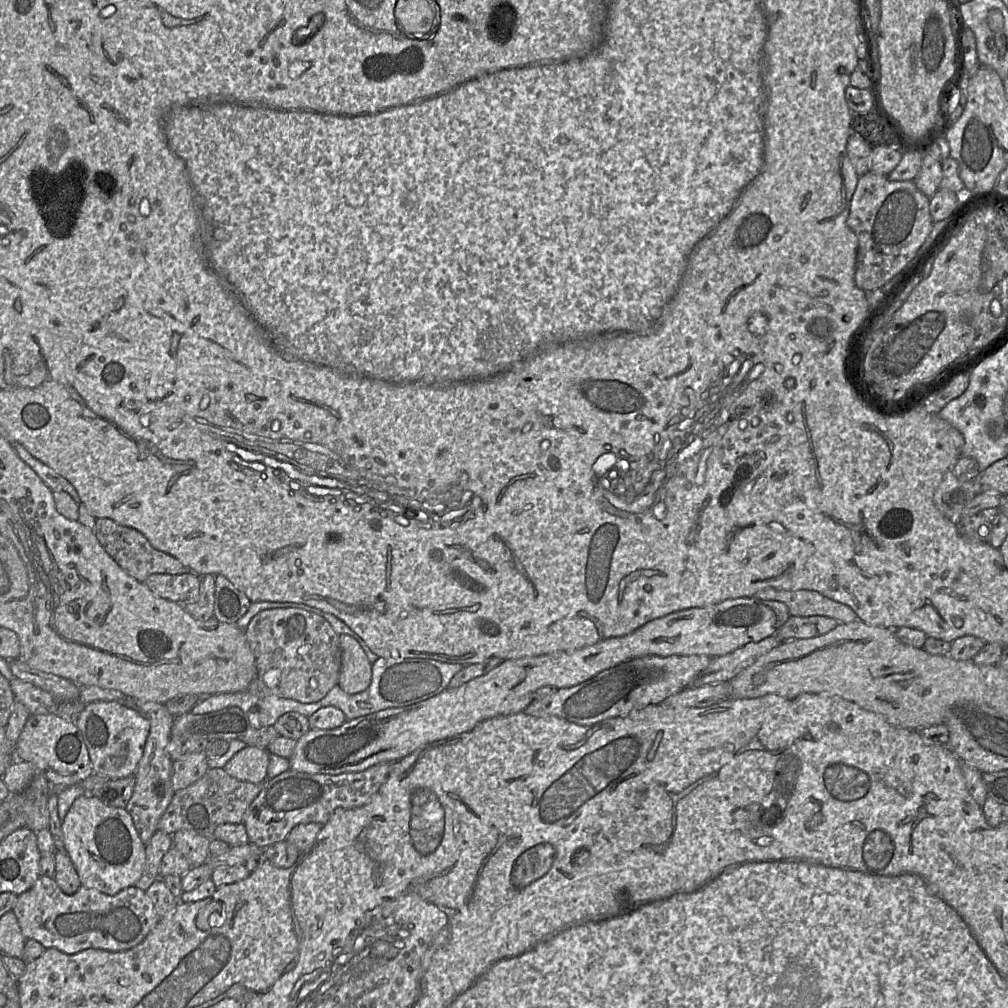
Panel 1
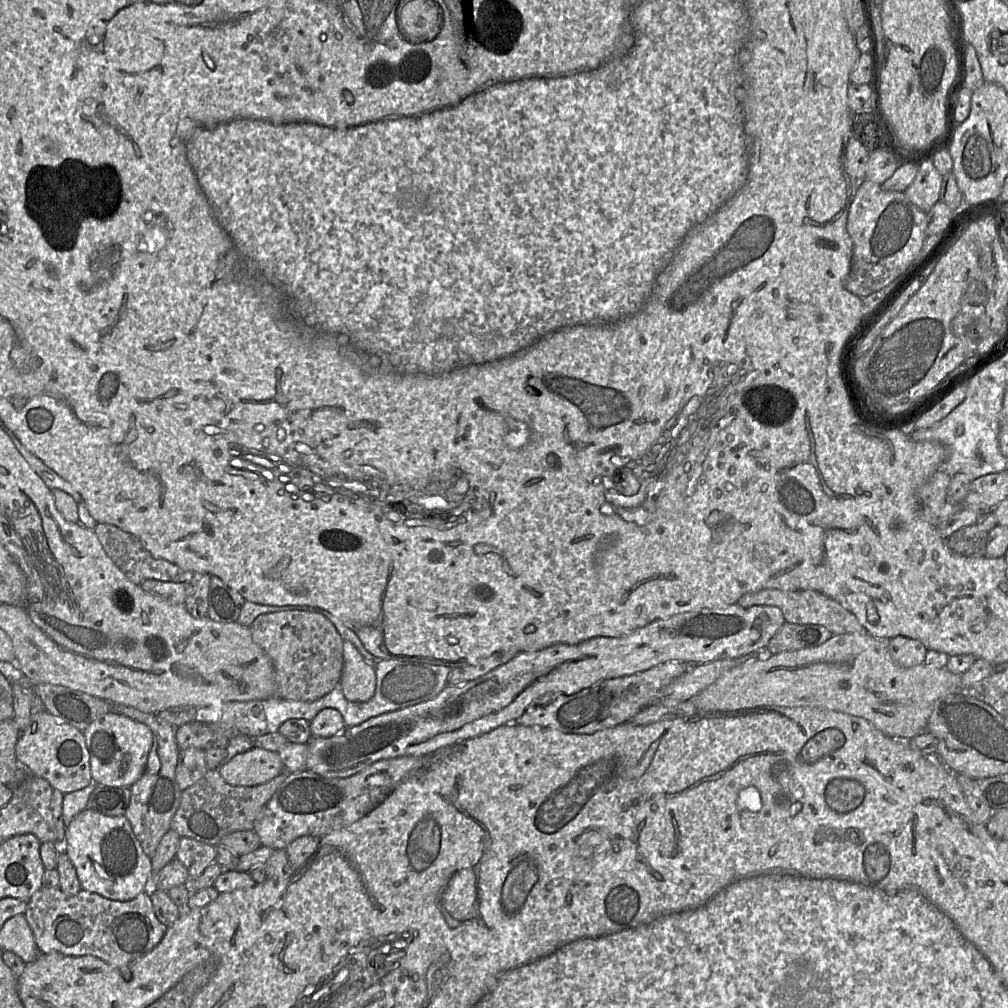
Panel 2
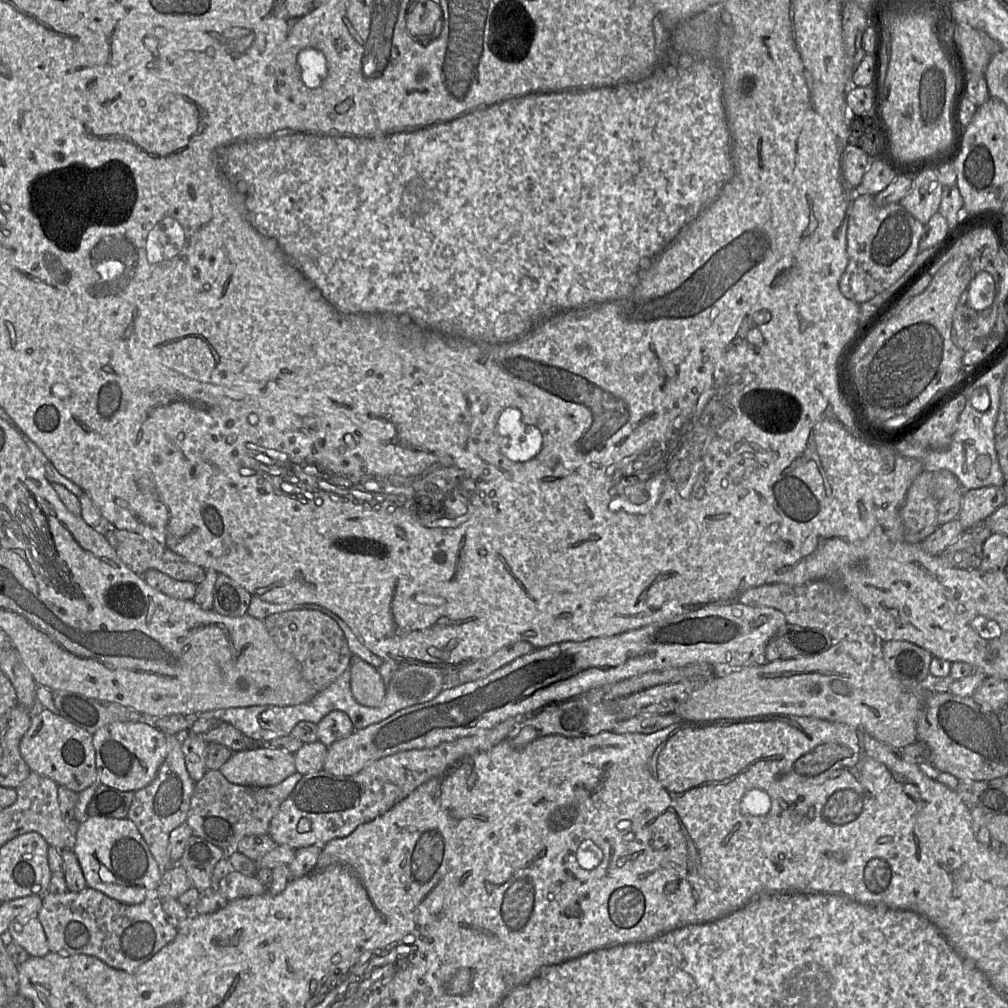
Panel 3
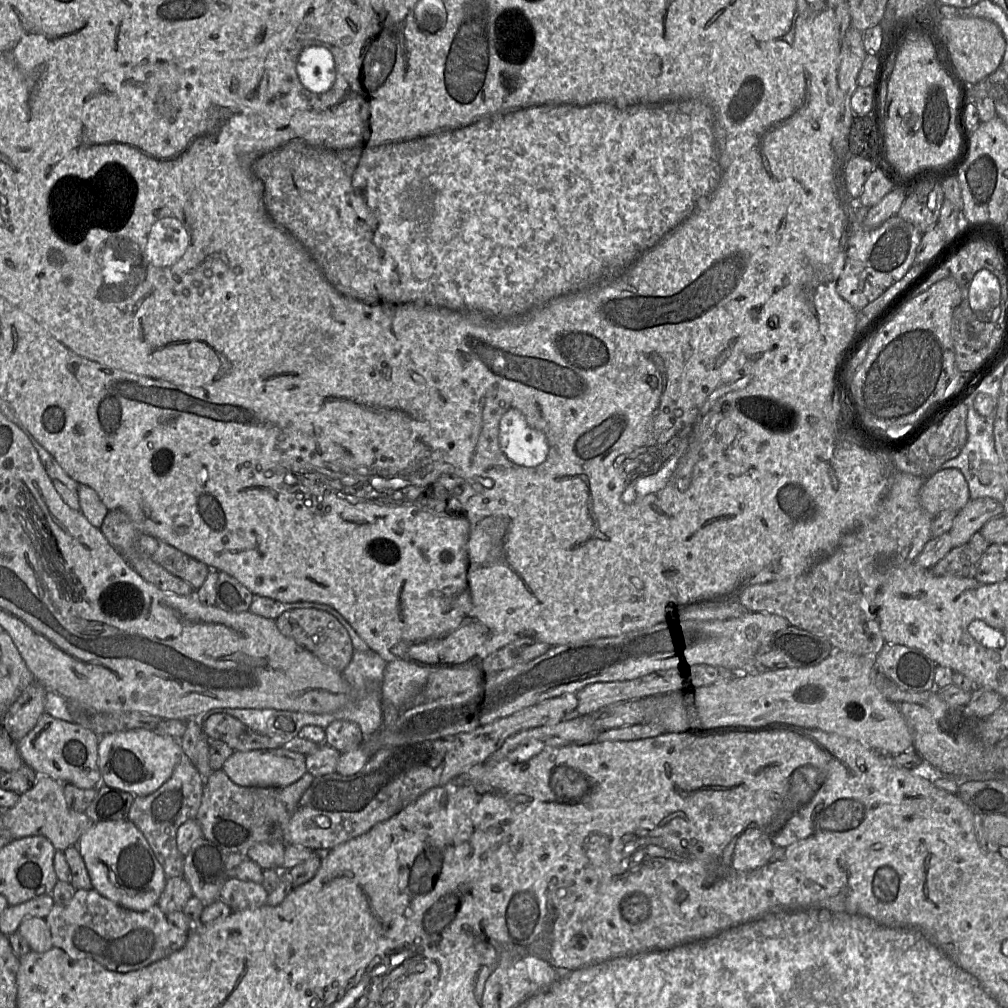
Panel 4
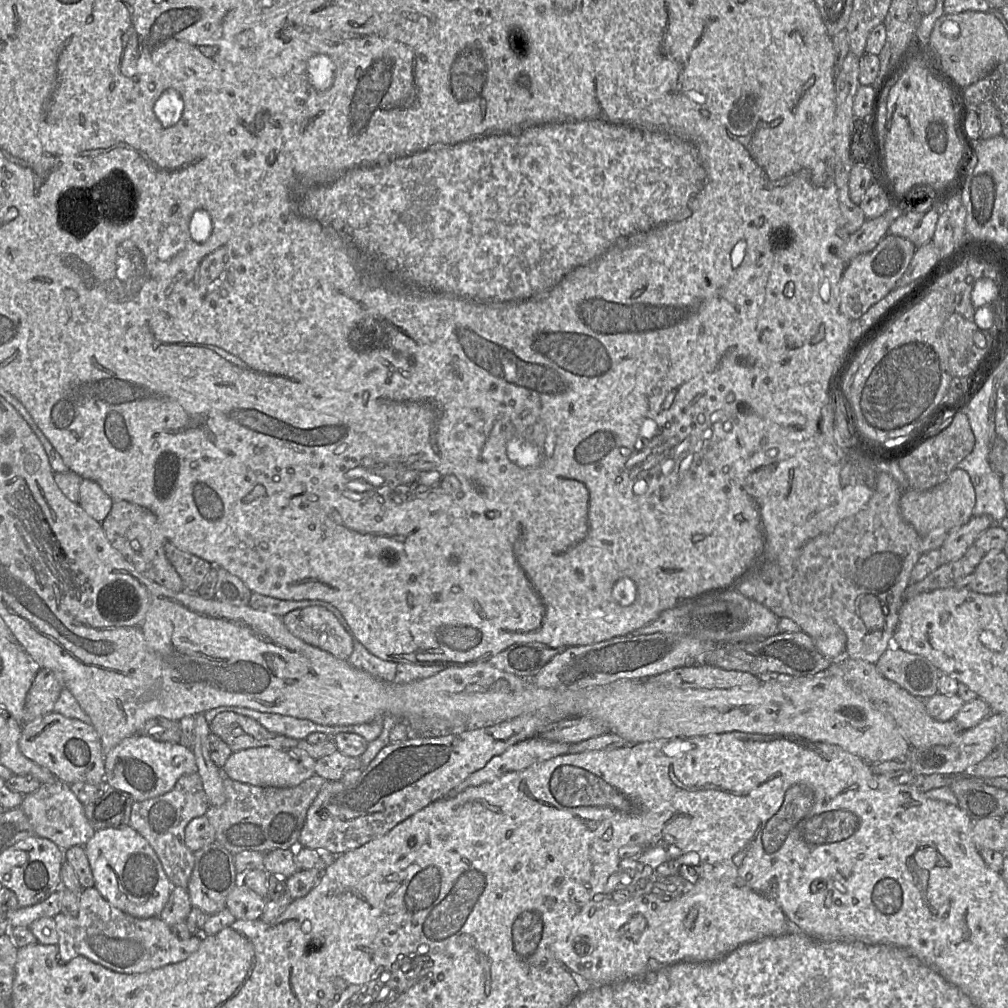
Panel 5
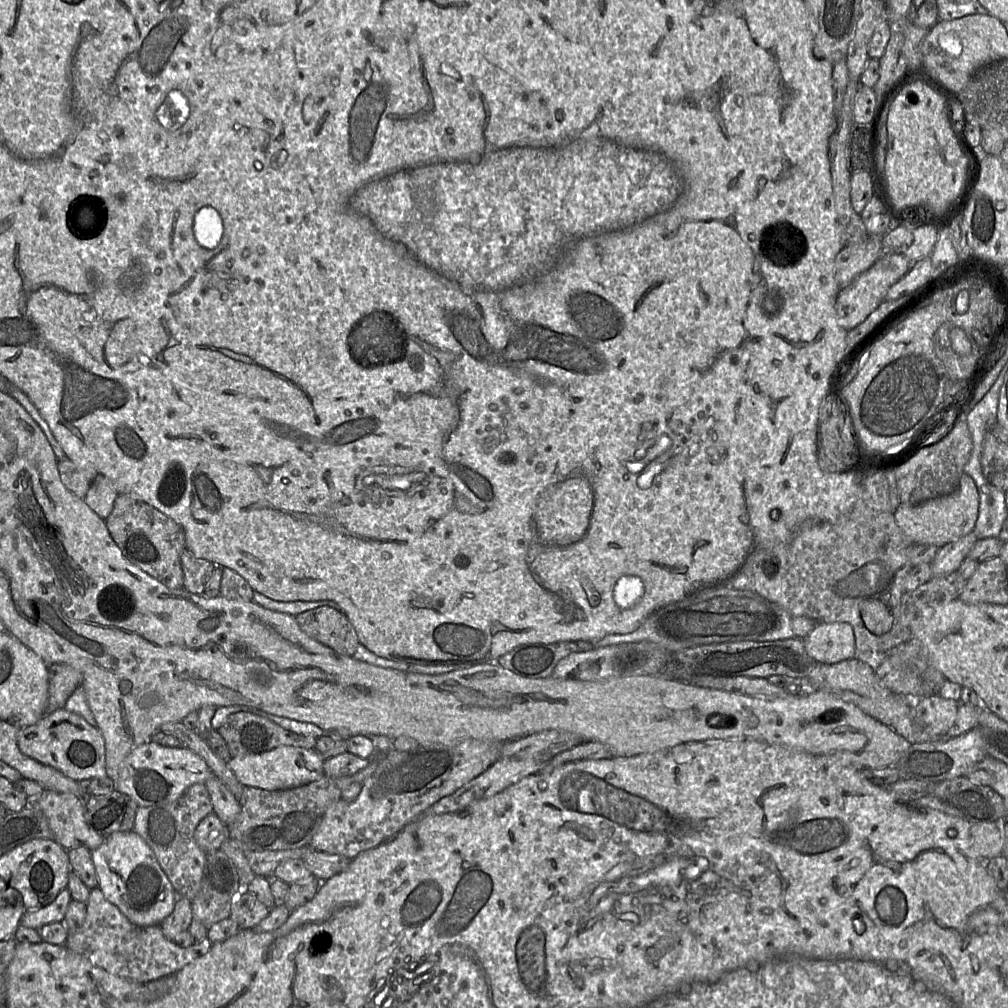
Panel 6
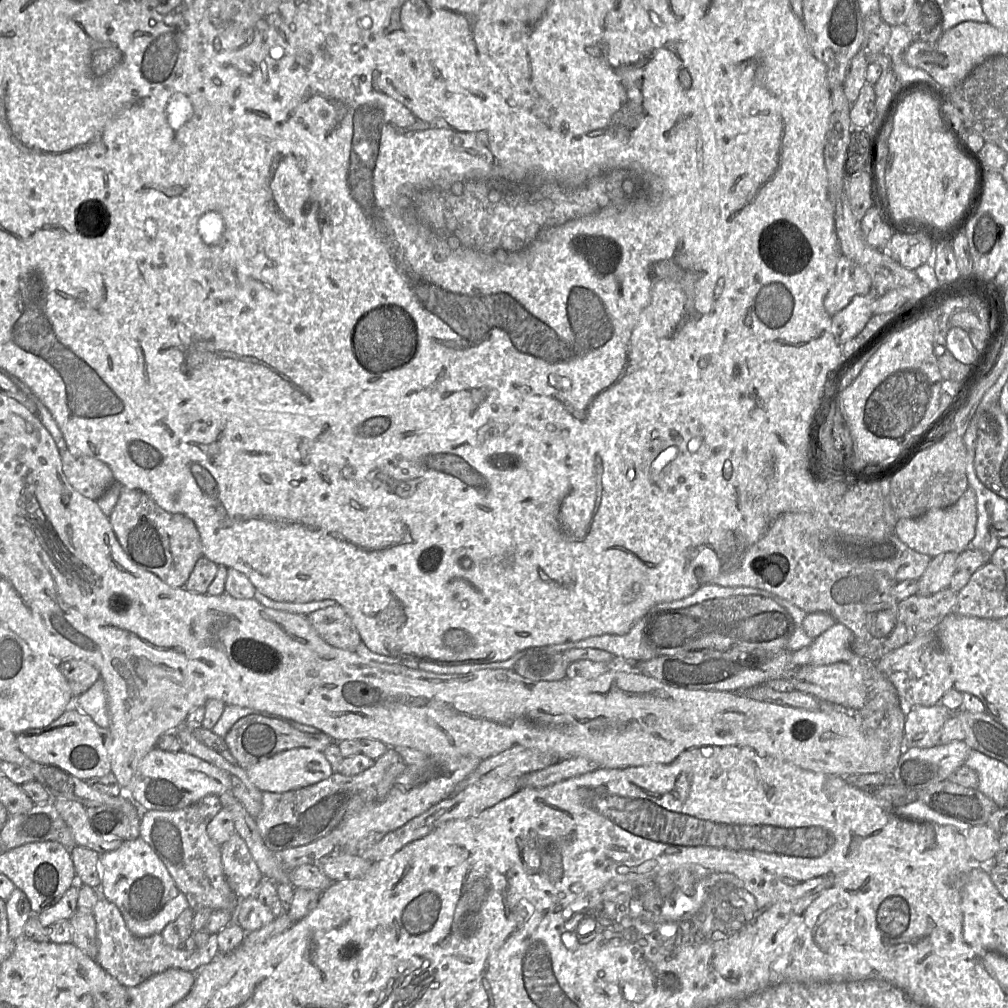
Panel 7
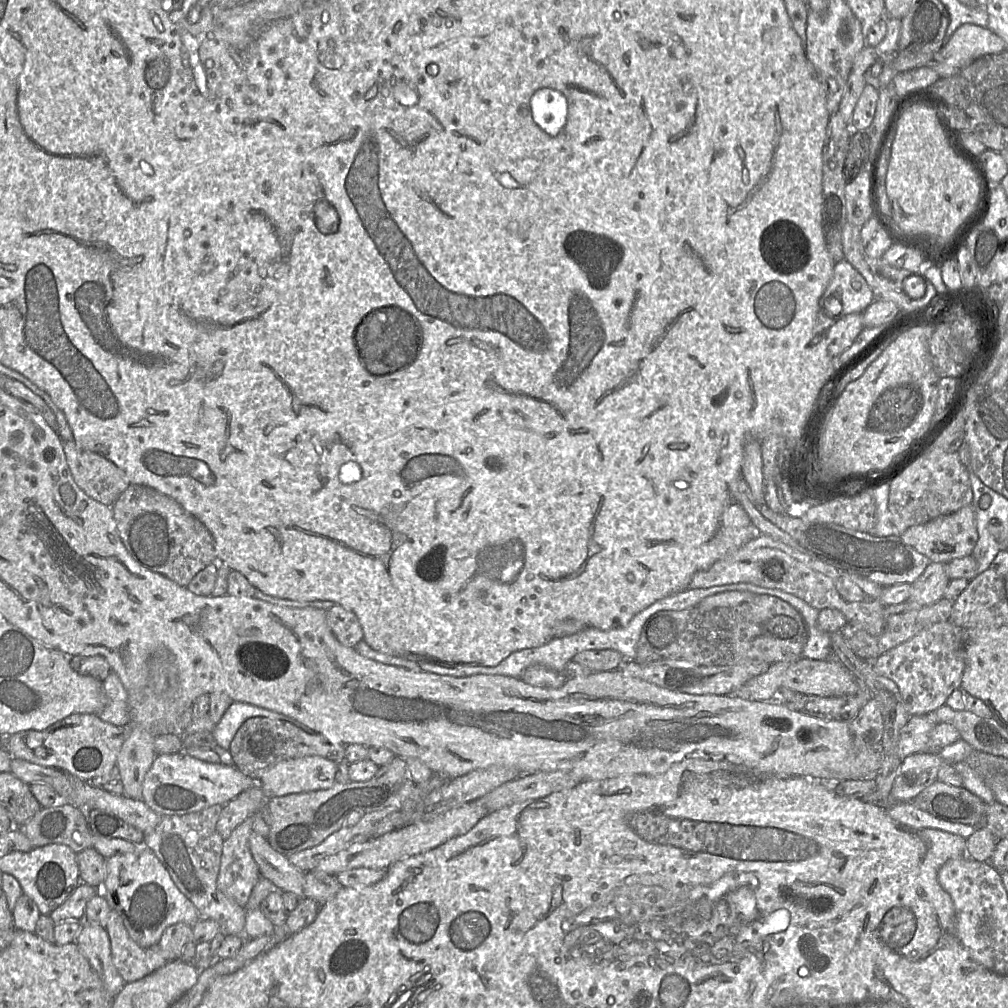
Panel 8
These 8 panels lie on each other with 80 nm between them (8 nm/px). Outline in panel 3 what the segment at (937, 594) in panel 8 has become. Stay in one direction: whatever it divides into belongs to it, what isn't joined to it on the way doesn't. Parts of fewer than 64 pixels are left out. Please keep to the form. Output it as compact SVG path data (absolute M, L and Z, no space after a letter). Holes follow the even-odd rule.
M984 486L963 492L958 515L963 531L989 518L1007 499L1003 486Z

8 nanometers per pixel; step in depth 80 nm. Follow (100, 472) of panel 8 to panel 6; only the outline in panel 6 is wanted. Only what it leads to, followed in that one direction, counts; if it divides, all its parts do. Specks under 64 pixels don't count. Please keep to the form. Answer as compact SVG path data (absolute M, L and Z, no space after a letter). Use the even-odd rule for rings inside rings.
M68 457L58 463L59 475L65 487L78 498L85 498L85 495L99 474L97 470L91 466L79 465Z

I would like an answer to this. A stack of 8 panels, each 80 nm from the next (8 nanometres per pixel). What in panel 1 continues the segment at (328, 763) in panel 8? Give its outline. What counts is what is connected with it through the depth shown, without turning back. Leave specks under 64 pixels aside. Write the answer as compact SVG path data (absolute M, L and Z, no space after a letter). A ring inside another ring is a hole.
M246 746L227 762L224 770L238 780L261 784L267 779L269 761L267 748Z

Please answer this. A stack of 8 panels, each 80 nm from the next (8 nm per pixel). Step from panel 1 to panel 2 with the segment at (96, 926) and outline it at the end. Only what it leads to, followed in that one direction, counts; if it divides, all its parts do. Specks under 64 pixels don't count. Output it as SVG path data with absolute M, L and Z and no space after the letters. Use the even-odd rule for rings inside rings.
M44 885L27 900L24 916L41 954L96 956L119 969L126 979L131 978L130 965L156 947L167 930L155 914L148 889L134 899L119 901L86 889L70 895L60 887Z

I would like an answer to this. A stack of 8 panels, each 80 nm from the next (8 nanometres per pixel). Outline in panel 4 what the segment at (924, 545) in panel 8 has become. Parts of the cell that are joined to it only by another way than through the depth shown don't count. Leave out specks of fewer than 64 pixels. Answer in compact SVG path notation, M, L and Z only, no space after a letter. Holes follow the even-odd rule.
M945 468L925 478L919 499L922 507L935 517L944 510L958 513L971 498L962 472Z

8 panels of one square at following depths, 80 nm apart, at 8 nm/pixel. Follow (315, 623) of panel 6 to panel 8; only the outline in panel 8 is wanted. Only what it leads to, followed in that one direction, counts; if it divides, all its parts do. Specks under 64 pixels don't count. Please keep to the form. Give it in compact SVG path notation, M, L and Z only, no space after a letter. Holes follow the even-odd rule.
M335 604L326 611L327 624L335 638L346 647L354 647L363 639L363 630L357 616Z

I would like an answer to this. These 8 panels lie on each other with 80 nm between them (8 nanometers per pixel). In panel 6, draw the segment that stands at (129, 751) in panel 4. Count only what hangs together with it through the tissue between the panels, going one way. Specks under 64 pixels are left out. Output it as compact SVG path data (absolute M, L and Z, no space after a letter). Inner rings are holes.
M152 740L134 748L123 760L114 787L131 797L138 806L164 806L177 801L193 784L205 784L211 773L206 761L192 750L162 746Z

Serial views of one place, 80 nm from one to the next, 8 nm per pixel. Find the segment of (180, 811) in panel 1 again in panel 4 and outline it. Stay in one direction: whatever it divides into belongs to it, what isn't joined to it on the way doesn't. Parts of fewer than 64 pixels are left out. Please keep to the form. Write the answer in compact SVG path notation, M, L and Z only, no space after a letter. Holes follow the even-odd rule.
M213 770L204 782L201 805L195 817L202 829L203 838L228 853L241 854L246 854L257 843L283 842L291 817L313 780L314 776L306 772L297 782L286 787L249 787L235 784L223 770Z

